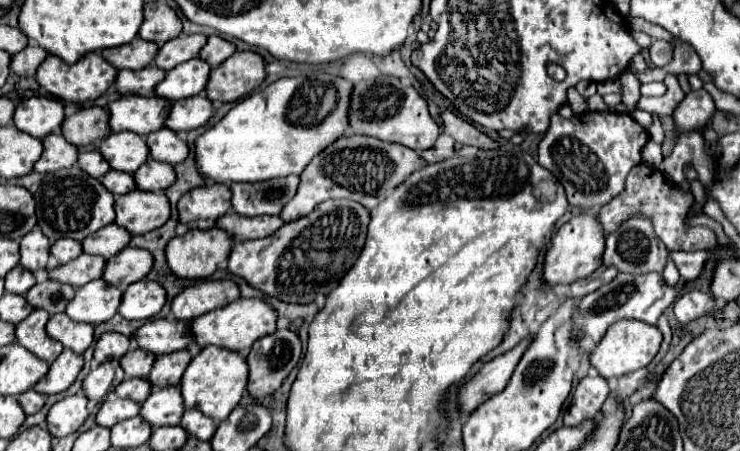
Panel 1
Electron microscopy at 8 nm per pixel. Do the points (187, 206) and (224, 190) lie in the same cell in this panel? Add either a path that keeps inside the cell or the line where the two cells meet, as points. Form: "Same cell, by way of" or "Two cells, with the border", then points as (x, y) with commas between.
Same cell, by way of (205, 200)

